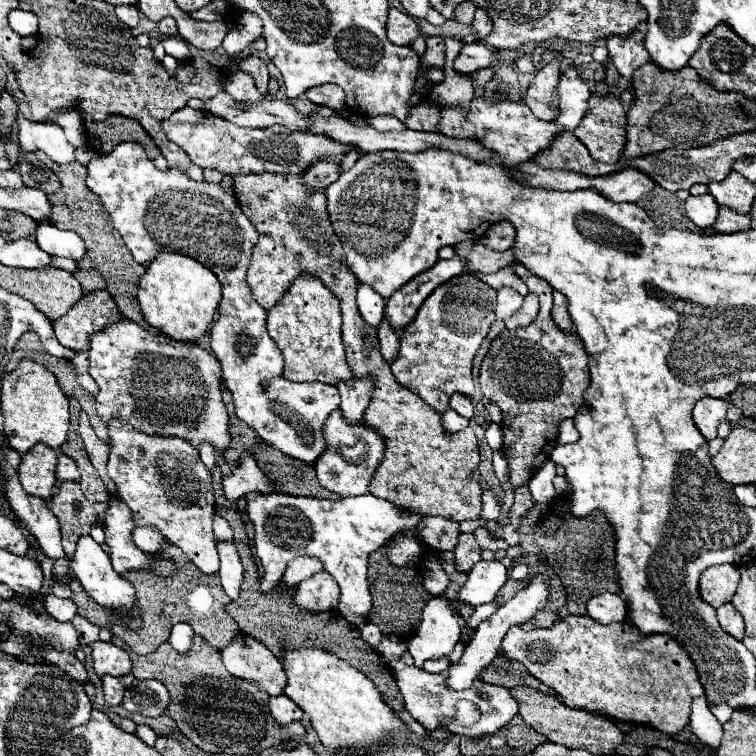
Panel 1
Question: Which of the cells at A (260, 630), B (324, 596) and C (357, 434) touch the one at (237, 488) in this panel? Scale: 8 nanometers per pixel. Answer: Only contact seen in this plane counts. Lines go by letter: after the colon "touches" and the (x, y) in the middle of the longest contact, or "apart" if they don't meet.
A: touches (268, 590)
B: touches (337, 584)
C: touches (353, 496)

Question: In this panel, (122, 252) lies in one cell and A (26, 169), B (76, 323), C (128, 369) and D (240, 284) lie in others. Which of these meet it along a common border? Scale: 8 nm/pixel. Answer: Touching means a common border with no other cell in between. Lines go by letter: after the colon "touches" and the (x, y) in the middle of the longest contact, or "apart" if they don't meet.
A: touches (55, 176)
B: touches (115, 302)
C: touches (131, 320)
D: touches (110, 220)

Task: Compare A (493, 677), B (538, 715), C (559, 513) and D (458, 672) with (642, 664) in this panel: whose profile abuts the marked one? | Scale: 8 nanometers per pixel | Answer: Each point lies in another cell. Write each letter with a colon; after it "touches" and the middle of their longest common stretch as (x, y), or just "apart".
A: touches (508, 661)
B: touches (582, 708)
C: touches (571, 615)
D: touches (504, 636)

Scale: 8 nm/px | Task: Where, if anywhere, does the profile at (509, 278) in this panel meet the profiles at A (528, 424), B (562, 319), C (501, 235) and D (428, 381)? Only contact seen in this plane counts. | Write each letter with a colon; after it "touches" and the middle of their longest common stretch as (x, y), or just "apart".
A: touches (520, 278)
B: apart
C: apart
D: touches (489, 285)

